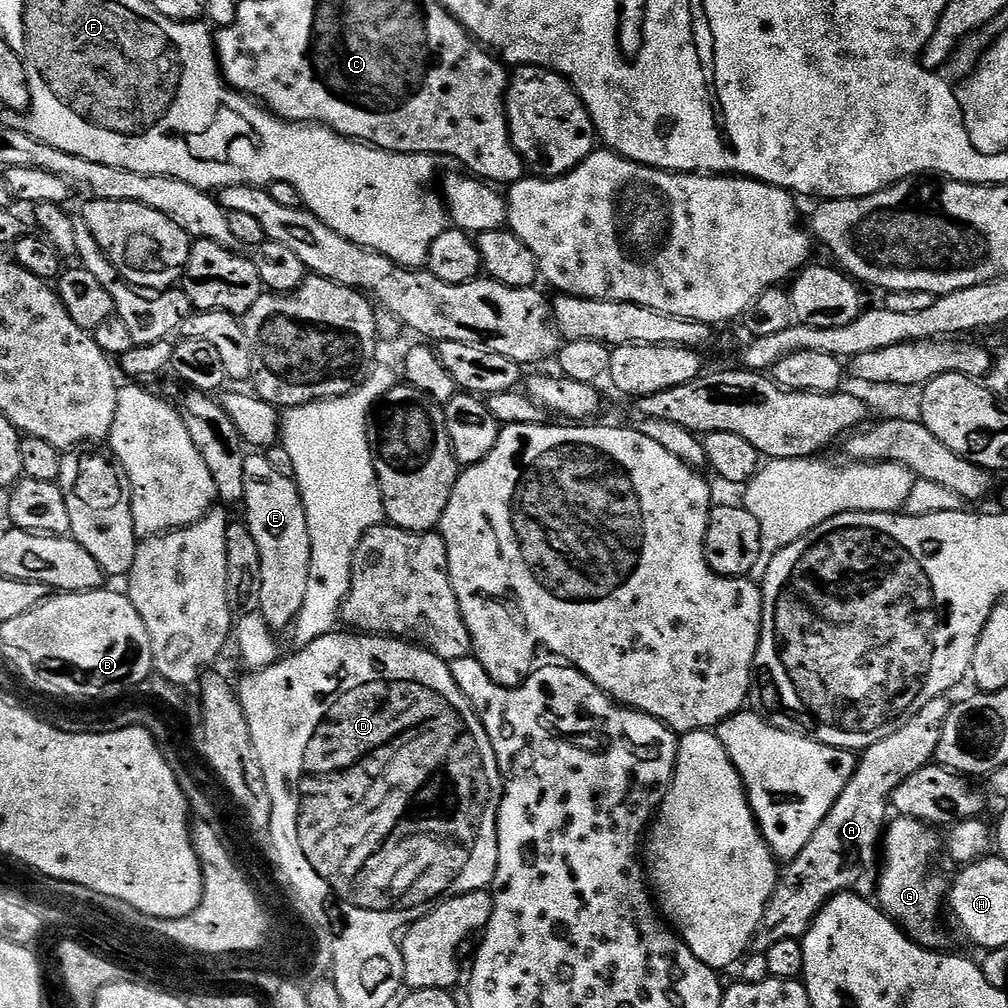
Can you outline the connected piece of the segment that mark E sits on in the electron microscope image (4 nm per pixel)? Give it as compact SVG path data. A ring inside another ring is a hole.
M248 454L244 457L246 490L242 509L248 517L246 523L262 562L262 598L259 613L265 624L273 630L291 629L296 615L302 610L306 598L306 582L310 570L310 538L306 526L304 503L295 480L282 478L270 466L267 455Z

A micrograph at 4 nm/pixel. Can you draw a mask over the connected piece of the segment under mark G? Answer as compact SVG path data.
M897 815L895 819L887 825L882 836L884 869L880 872L878 907L895 924L899 924L916 943L932 950L937 947L940 911L945 911L946 897L950 891L948 880L932 876L932 859L935 858L936 851L941 851L942 840L941 837L936 837L937 829L922 820L901 815Z

